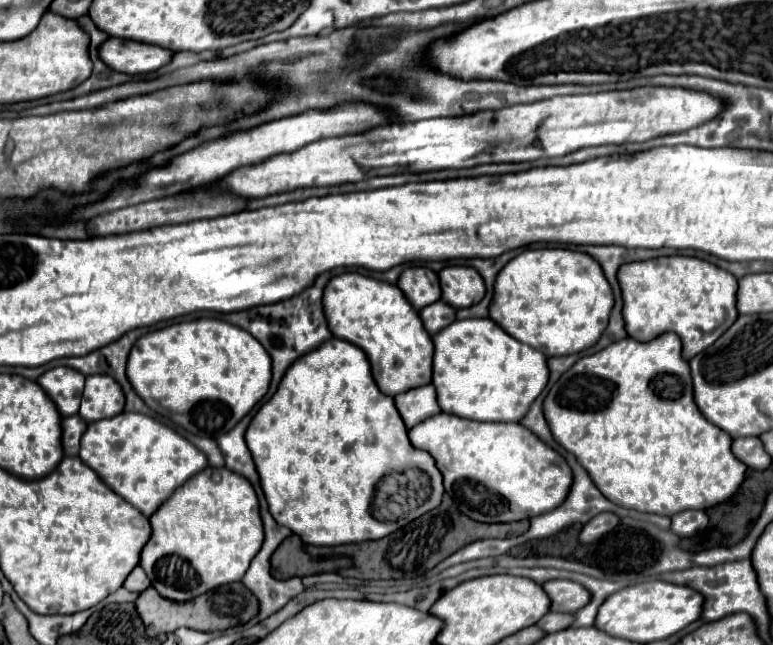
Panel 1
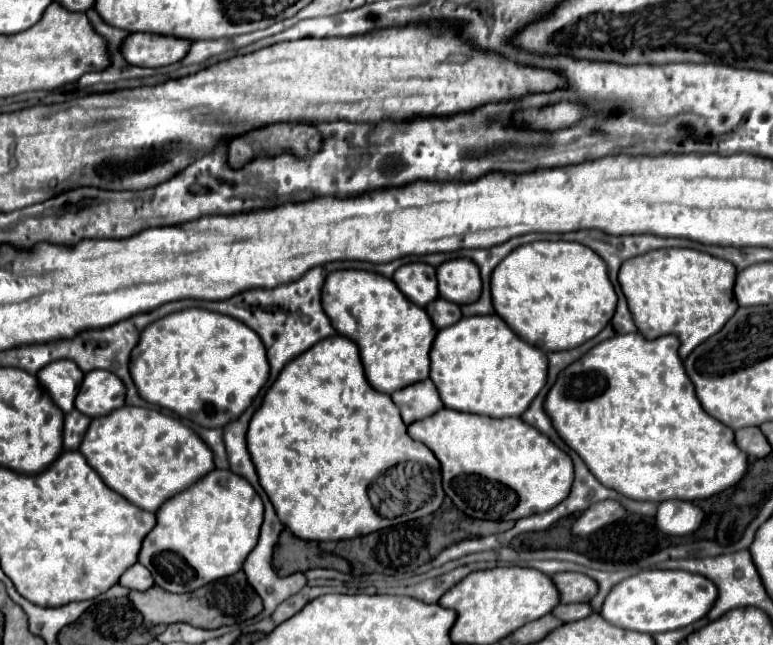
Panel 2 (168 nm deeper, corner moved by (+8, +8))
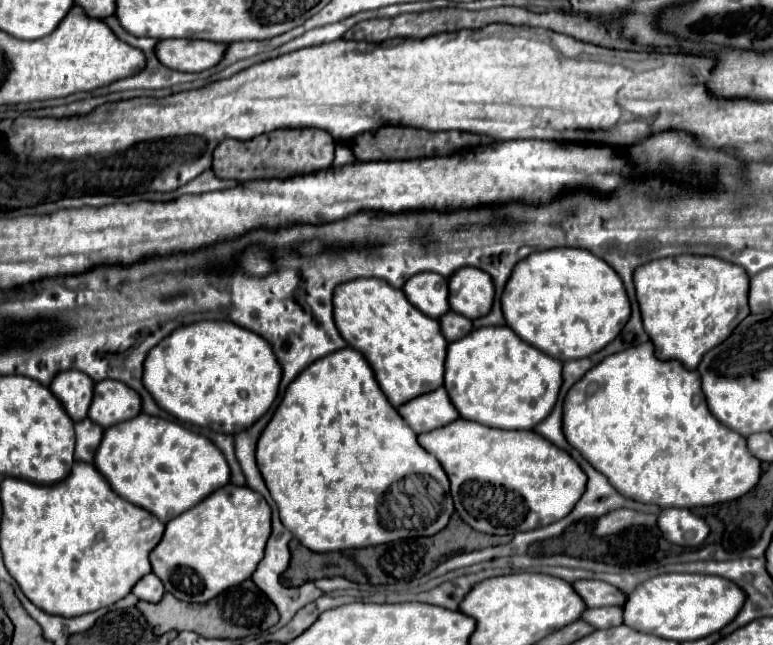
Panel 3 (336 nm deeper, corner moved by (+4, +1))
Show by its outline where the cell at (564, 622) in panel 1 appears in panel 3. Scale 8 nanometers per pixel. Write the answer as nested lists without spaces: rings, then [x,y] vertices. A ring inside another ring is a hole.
[[[603,606],[603,608],[587,608],[581,614],[581,620],[591,624],[593,628],[611,628],[621,624],[621,608],[619,606]]]

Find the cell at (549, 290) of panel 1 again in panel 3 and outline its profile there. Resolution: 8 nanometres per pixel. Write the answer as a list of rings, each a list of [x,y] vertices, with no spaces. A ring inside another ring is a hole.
[[[551,248],[517,262],[503,290],[501,310],[517,336],[561,362],[585,358],[605,348],[631,314],[617,272],[583,248]]]

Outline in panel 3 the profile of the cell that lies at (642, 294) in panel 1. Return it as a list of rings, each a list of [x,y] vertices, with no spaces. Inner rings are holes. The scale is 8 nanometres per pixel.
[[[677,256],[651,260],[635,268],[633,282],[643,328],[655,346],[655,354],[661,360],[675,358],[689,370],[695,370],[701,362],[701,356],[721,344],[749,314],[749,276],[741,266],[721,258]],[[687,286],[691,286],[689,292]]]

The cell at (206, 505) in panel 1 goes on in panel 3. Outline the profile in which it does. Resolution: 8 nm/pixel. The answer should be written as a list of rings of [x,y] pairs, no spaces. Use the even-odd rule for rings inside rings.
[[[225,484],[191,510],[167,522],[161,542],[149,554],[151,568],[175,598],[207,602],[219,592],[251,578],[263,558],[269,534],[271,508],[263,496],[247,486]]]

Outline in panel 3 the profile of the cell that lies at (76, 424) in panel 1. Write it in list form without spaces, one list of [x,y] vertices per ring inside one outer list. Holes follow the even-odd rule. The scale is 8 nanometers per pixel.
[[[85,418],[81,422],[75,422],[75,436],[75,460],[93,462],[95,450],[103,438],[103,428],[99,428],[99,424],[95,424],[93,420]]]

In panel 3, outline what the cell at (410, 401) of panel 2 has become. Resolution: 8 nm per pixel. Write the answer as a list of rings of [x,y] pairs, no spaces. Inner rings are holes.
[[[443,386],[409,400],[399,408],[399,414],[413,428],[415,434],[441,428],[459,418],[459,412],[451,404]]]

